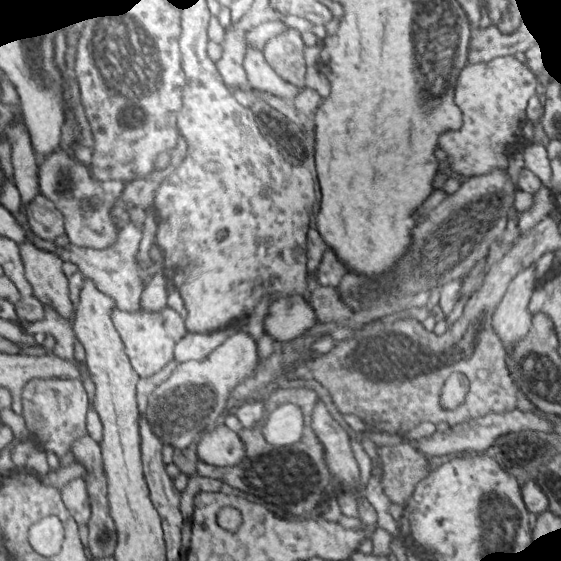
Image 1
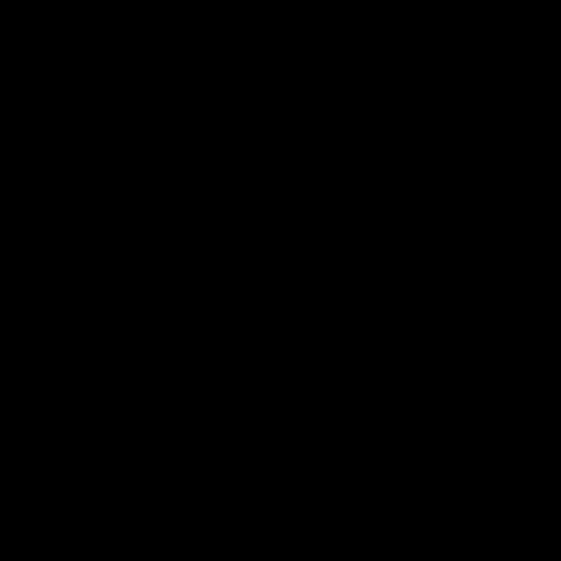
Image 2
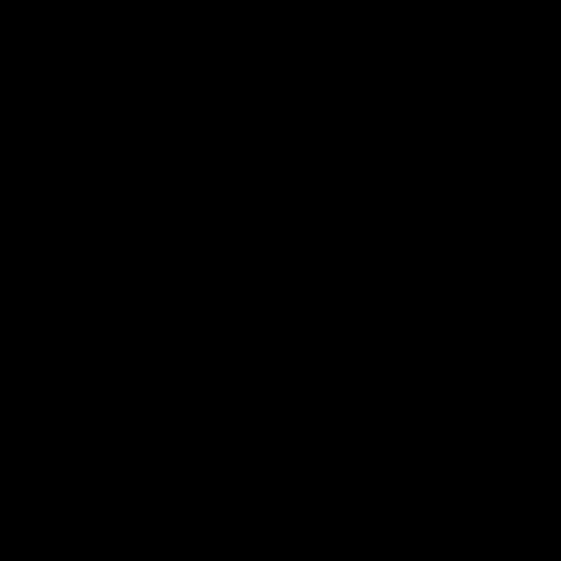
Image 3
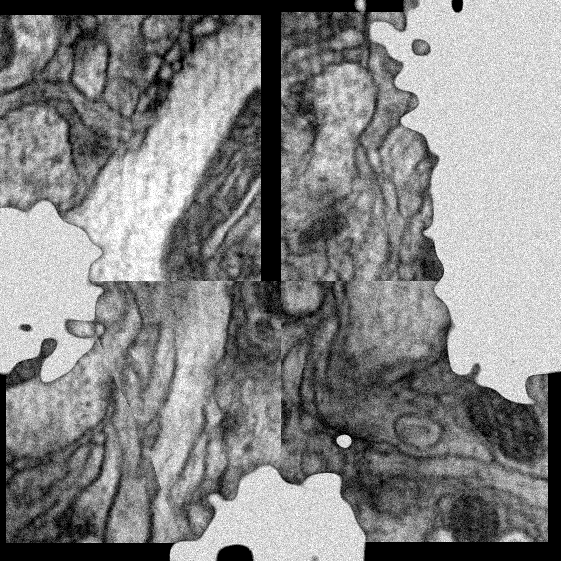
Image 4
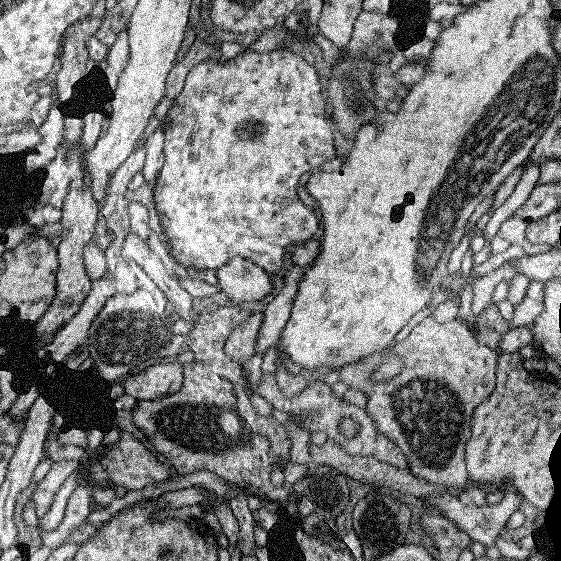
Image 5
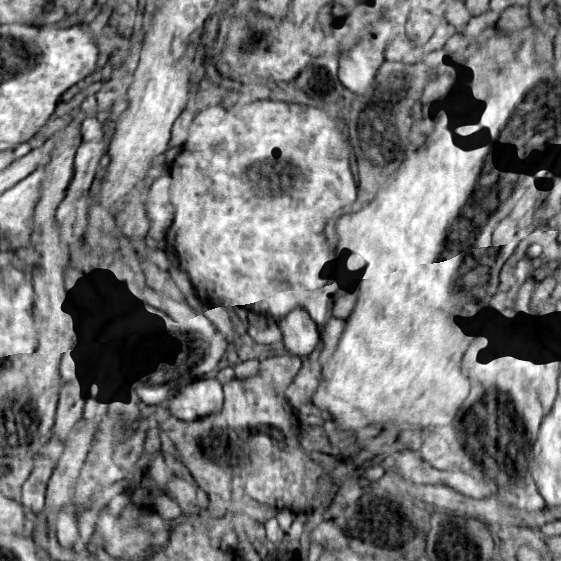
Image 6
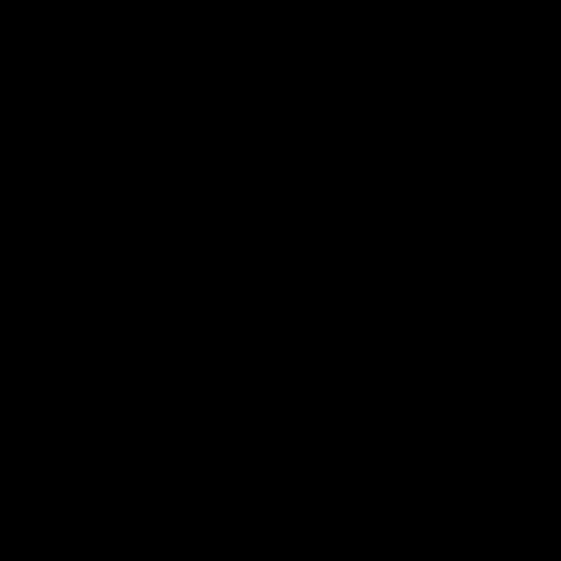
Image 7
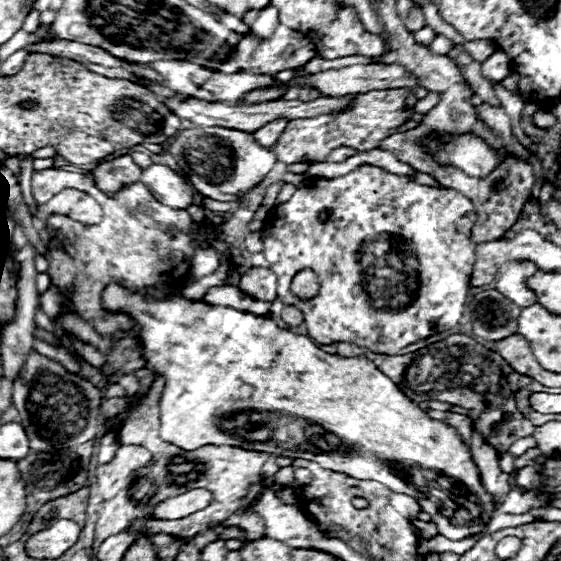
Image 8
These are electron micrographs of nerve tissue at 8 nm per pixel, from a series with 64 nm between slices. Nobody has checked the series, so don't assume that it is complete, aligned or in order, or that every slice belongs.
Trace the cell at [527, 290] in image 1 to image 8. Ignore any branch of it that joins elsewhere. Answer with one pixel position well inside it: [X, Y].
[266, 556]

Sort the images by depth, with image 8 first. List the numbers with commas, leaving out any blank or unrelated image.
8, 6, 5, 4, 1

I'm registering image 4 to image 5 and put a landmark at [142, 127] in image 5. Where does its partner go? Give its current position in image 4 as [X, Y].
[195, 438]

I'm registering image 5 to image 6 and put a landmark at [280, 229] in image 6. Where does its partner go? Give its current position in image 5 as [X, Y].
[248, 187]

